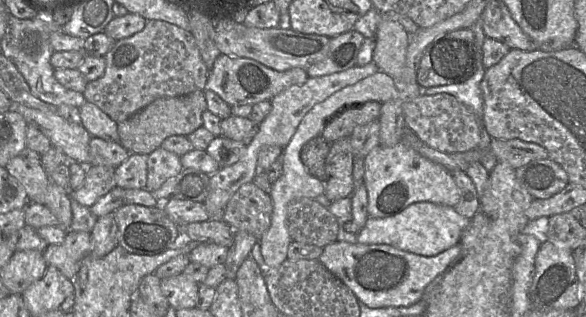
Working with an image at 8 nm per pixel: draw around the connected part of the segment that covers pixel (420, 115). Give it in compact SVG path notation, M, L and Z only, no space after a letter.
M421 94L412 100L405 101L403 113L406 127L433 149L444 153L457 153L478 147L481 139L481 120L469 107L451 94Z

